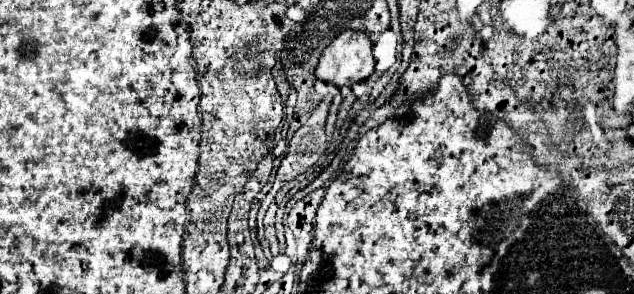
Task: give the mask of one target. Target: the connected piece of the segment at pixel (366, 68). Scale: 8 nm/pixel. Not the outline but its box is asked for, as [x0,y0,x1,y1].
[316,30,374,88]

